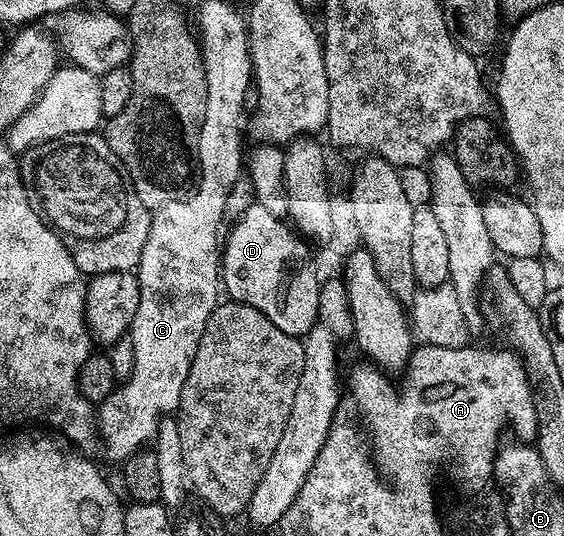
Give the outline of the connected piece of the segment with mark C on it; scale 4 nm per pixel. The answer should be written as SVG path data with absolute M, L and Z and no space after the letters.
M207 83L207 103L210 104L210 119L204 117L203 128L200 129L199 139L199 165L201 167L201 176L197 182L197 186L193 190L193 194L184 199L174 200L171 203L166 203L157 208L153 212L150 221L150 232L148 233L148 241L144 245L144 253L142 259L138 262L136 274L138 276L138 285L140 287L140 305L136 309L134 322L130 324L128 336L135 351L135 367L132 369L130 378L125 380L121 385L115 386L113 391L105 400L97 404L96 407L96 430L100 436L101 446L106 447L106 455L110 459L118 459L125 461L130 458L133 453L139 449L145 448L147 444L155 438L157 433L158 421L167 413L174 413L179 410L182 402L182 390L184 389L184 381L190 372L190 366L194 360L196 349L200 345L200 337L206 328L206 322L210 319L211 313L220 302L220 235L218 239L218 222L227 214L226 199L230 195L230 189L236 179L241 174L241 167L244 167L244 153L242 157L242 135L238 129L238 122L242 119L242 106L248 102L248 95L242 91L242 83Z

